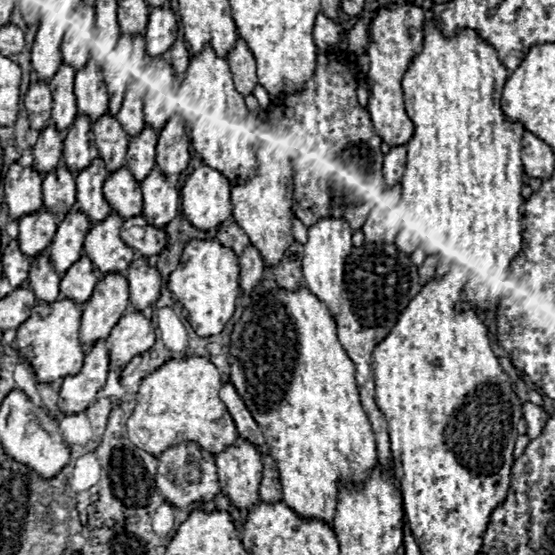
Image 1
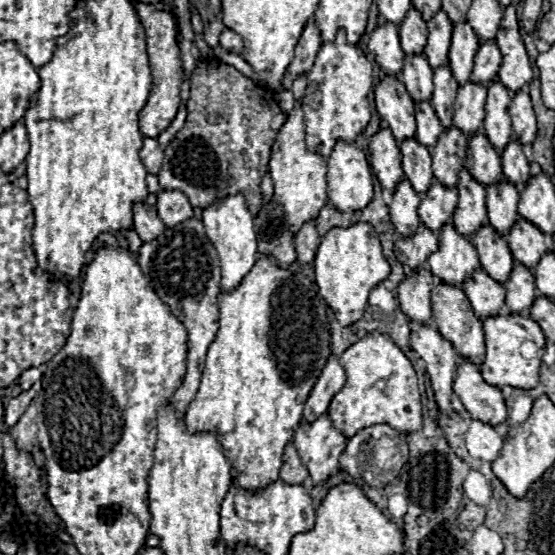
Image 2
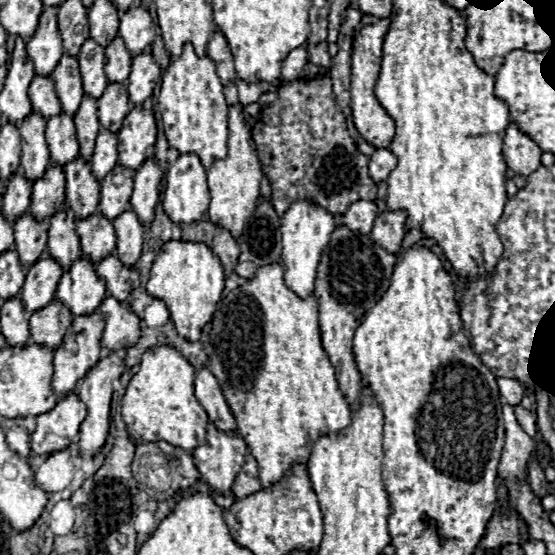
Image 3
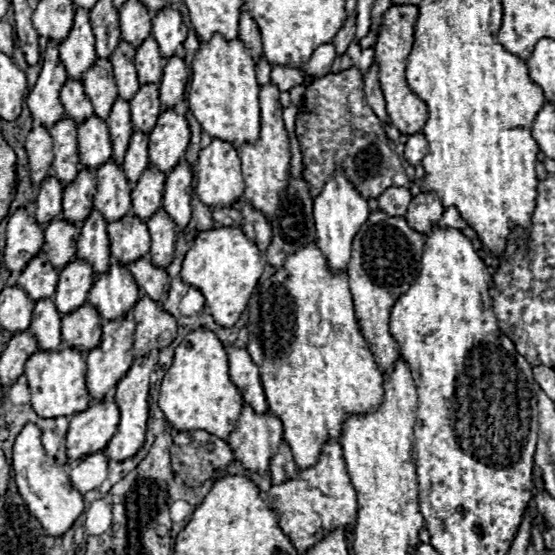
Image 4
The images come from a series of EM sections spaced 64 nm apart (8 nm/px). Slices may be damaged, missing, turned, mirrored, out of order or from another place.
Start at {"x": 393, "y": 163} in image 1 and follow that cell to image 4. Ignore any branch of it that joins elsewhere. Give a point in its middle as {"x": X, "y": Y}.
{"x": 416, "y": 148}

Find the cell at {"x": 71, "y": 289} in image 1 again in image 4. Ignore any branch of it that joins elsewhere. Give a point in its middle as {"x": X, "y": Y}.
{"x": 82, "y": 331}

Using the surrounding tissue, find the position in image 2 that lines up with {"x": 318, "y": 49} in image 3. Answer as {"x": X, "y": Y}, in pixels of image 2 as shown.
{"x": 210, "y": 32}

